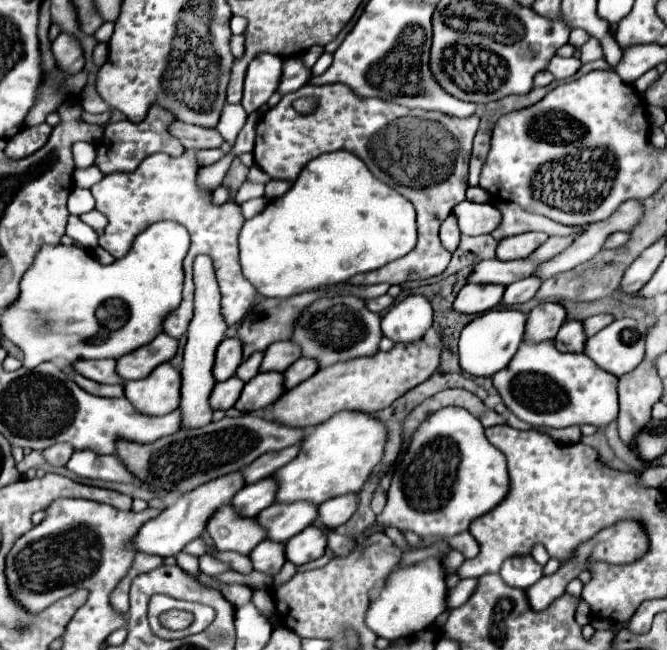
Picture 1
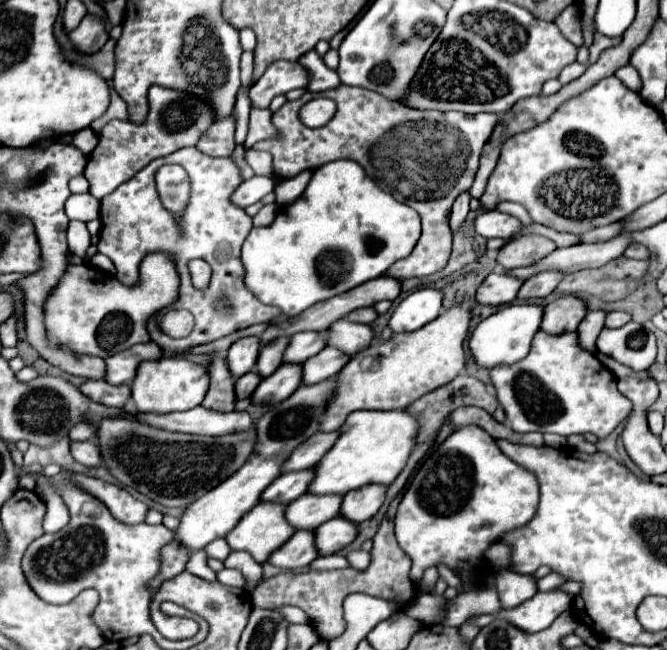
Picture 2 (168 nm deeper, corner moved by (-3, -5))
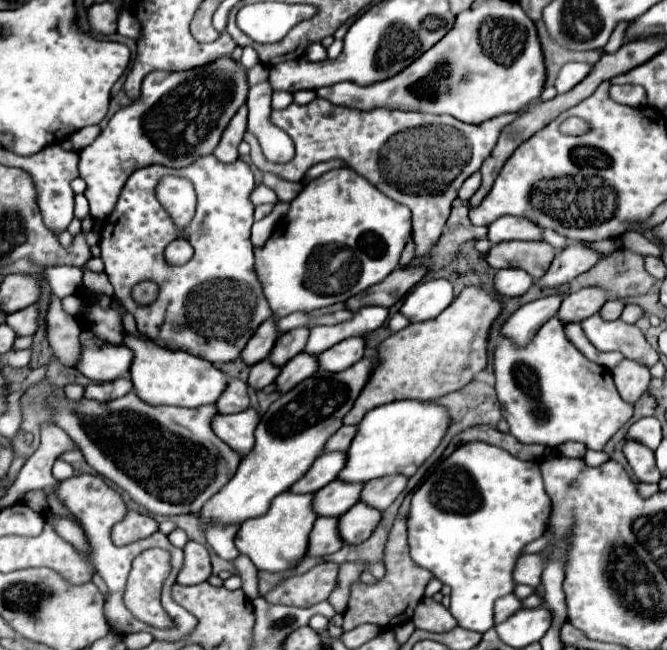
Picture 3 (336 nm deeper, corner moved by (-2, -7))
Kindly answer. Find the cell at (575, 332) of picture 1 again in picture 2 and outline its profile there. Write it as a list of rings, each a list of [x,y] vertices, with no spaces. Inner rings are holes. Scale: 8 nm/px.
[[[589,311],[585,315],[585,319],[577,327],[577,343],[581,345],[581,349],[585,349],[589,353],[597,353],[595,341],[603,329],[603,321],[605,321],[603,311]]]

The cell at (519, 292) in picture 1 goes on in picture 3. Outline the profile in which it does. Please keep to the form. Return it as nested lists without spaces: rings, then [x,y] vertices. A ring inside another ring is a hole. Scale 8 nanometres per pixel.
[[[572,241],[562,253],[558,253],[548,269],[548,273],[538,281],[540,287],[560,287],[564,283],[570,283],[574,277],[582,275],[590,267],[594,267],[600,261],[600,253],[586,247],[584,243]]]

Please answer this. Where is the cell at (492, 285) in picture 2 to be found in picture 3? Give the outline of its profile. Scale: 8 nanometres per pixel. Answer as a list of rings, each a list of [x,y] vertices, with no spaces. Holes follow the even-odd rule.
[[[500,269],[496,273],[496,291],[500,295],[506,295],[506,297],[518,297],[518,295],[524,295],[528,291],[528,287],[532,285],[532,277],[526,273],[526,271],[520,271],[520,269]]]

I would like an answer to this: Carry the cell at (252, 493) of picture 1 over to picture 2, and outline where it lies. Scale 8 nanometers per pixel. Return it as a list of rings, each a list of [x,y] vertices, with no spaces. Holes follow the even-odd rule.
[[[311,469],[283,473],[261,493],[261,501],[275,501],[281,505],[289,505],[291,501],[295,501],[305,493],[309,483],[311,483]]]

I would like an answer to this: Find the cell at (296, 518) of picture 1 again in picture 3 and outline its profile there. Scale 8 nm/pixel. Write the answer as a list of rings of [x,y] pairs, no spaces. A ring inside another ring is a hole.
[[[336,479],[316,493],[314,511],[322,517],[340,517],[360,501],[362,487],[364,483],[348,483]]]

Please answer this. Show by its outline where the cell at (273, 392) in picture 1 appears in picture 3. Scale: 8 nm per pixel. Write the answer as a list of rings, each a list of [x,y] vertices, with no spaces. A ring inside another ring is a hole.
[[[302,351],[282,367],[282,373],[276,379],[276,385],[282,393],[286,393],[316,371],[318,371],[318,355],[308,355]]]

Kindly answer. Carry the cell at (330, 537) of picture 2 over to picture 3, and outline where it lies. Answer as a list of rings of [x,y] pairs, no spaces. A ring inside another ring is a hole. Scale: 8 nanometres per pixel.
[[[356,503],[348,513],[340,517],[338,529],[342,531],[344,543],[362,543],[366,541],[376,525],[382,519],[382,511],[376,507],[370,507],[368,503]]]

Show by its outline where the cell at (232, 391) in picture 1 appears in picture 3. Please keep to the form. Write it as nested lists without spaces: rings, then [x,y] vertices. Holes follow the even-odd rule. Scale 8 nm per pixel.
[[[264,359],[264,361],[256,363],[256,365],[252,365],[248,385],[254,387],[254,389],[264,389],[264,387],[272,385],[278,375],[280,375],[280,367],[270,363],[270,359]]]

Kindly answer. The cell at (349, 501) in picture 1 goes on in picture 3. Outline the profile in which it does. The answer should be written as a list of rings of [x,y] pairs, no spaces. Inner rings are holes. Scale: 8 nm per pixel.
[[[388,475],[388,477],[372,479],[362,489],[362,501],[366,501],[366,503],[378,507],[380,511],[384,511],[404,491],[406,483],[408,483],[406,475]]]

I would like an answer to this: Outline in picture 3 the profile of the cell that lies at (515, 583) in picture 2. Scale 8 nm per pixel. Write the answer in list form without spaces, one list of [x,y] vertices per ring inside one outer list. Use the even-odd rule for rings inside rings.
[[[510,593],[510,595],[506,595],[506,597],[500,597],[500,599],[494,603],[494,625],[506,621],[506,619],[508,619],[510,615],[514,615],[520,607],[522,607],[522,603],[520,603],[520,599],[518,599],[514,593]]]

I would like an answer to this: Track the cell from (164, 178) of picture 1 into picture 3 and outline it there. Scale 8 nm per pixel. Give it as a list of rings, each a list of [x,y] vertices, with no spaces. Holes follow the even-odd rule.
[[[214,155],[200,157],[190,167],[184,169],[148,165],[134,171],[128,177],[112,215],[100,221],[100,249],[102,249],[100,257],[106,265],[104,273],[108,275],[114,287],[114,295],[122,301],[126,311],[134,315],[138,331],[142,335],[146,335],[148,339],[156,341],[162,347],[186,351],[210,363],[228,363],[240,359],[240,353],[246,347],[248,339],[254,335],[254,331],[274,315],[262,293],[262,285],[254,273],[254,249],[250,243],[250,227],[254,223],[252,219],[254,205],[250,201],[250,193],[254,191],[254,187],[256,181],[248,163],[238,159],[226,165],[218,161]],[[164,175],[186,177],[188,181],[192,181],[196,189],[196,199],[198,199],[196,213],[194,219],[184,229],[178,229],[174,225],[172,217],[164,211],[160,201],[156,199],[156,185]],[[180,237],[184,237],[194,247],[194,257],[186,265],[170,267],[164,261],[164,249],[168,247],[168,243]],[[140,281],[156,281],[160,285],[160,295],[156,303],[152,303],[150,307],[138,307],[130,297],[132,287]]]

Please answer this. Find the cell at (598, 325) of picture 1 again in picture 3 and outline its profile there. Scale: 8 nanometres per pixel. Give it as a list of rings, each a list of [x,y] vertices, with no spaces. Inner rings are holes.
[[[626,305],[624,307],[624,311],[622,311],[622,315],[620,315],[620,319],[622,321],[626,321],[626,323],[636,323],[640,317],[644,315],[644,309],[642,307],[638,307],[638,305]]]

